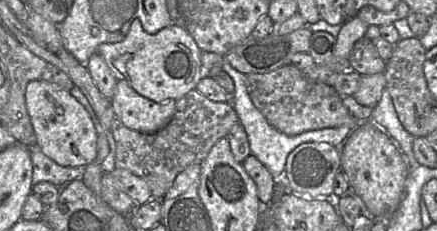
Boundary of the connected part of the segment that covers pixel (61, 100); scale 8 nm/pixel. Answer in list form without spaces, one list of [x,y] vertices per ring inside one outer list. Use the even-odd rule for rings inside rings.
[[[32,80],[25,97],[36,143],[47,157],[64,167],[85,167],[95,160],[98,134],[90,114],[70,91],[47,81]]]

